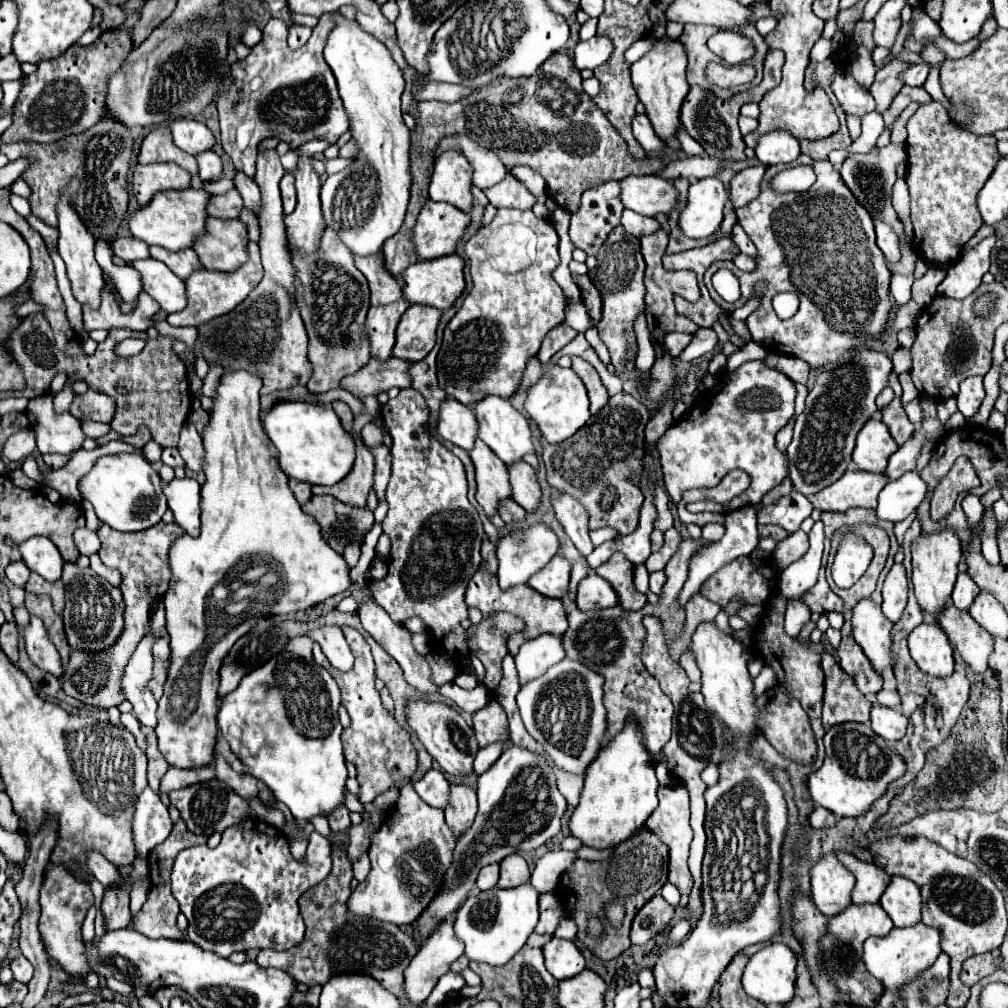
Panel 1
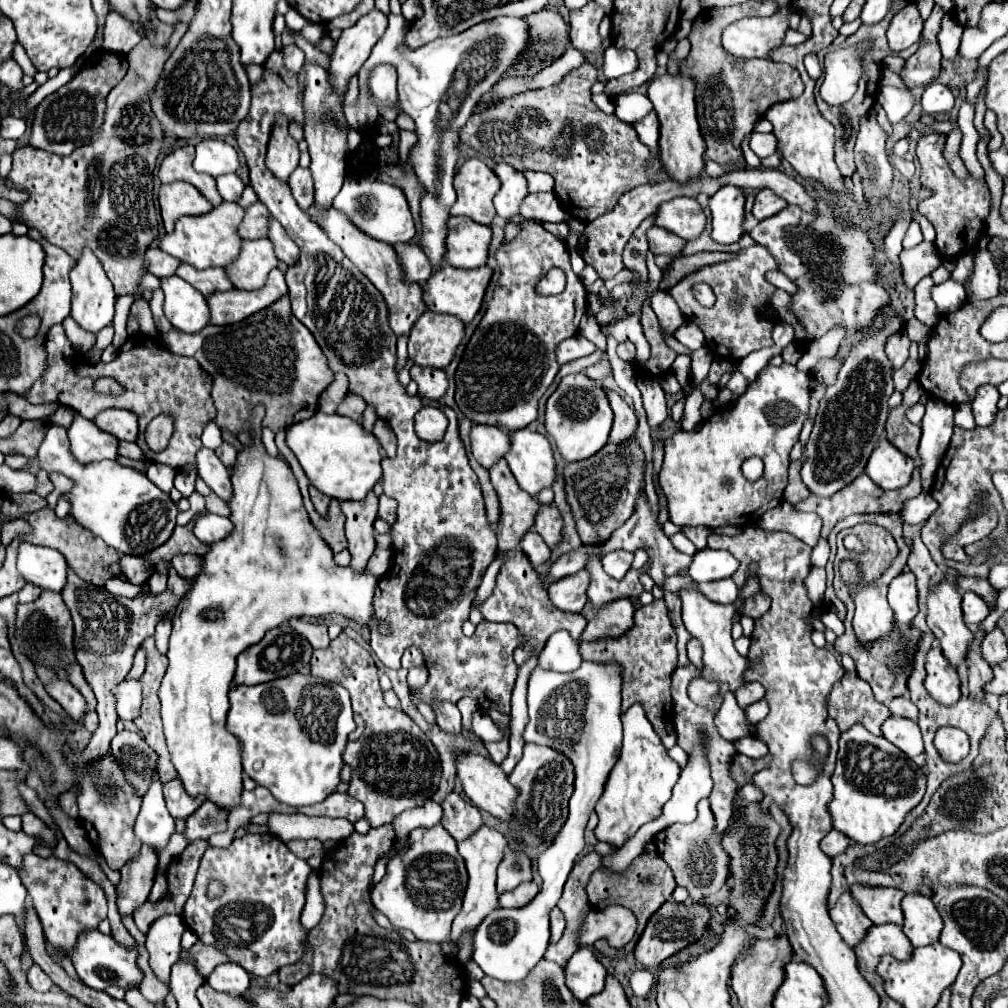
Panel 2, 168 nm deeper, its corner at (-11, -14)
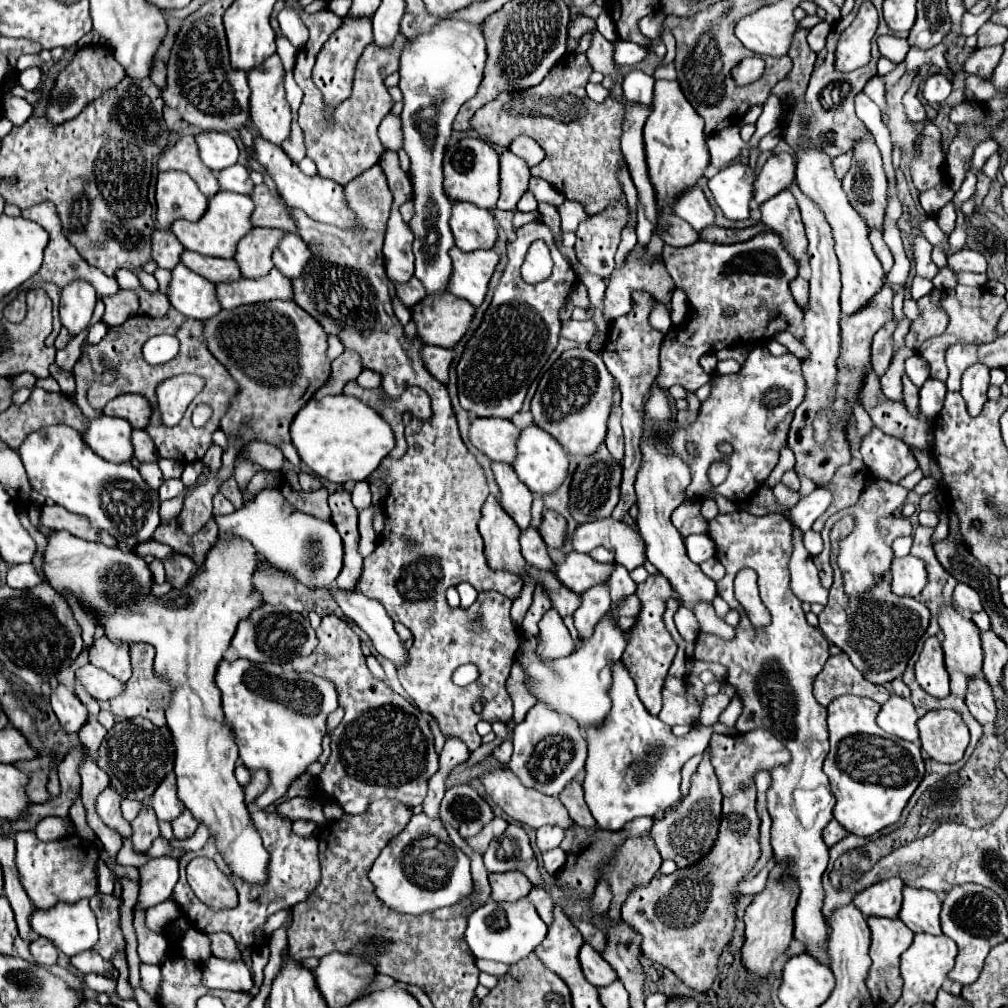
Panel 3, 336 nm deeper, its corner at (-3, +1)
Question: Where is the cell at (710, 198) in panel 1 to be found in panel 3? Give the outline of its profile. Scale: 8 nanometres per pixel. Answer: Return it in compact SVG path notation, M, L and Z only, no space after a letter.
M733 163L709 179L713 199L729 221L743 221L749 217L753 181L755 177L751 175L751 169L741 163Z

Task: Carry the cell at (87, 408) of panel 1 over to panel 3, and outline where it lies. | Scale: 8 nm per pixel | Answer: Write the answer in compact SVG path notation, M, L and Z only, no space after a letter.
M119 395L105 405L103 413L111 417L127 419L133 429L143 429L149 421L151 409L147 399L141 395Z

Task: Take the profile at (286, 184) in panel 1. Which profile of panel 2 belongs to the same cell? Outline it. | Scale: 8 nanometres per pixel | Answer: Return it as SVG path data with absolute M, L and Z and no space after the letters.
M297 168L289 176L289 186L293 190L293 196L297 204L305 210L307 206L313 204L313 180L311 180L311 170L309 168Z

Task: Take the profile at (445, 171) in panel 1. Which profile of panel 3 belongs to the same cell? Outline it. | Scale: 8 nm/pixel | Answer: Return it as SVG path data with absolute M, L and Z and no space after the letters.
M465 137L459 143L447 147L443 159L445 193L453 201L469 201L483 209L493 209L499 197L499 155L483 139Z

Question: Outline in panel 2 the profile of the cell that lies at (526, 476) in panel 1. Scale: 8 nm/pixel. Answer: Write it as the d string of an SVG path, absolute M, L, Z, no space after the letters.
M541 506L537 518L535 518L535 532L541 534L545 544L553 550L561 542L561 532L563 532L563 520L557 510L557 506Z

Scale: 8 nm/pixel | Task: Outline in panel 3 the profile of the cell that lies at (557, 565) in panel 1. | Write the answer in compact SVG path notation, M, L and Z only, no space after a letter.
M571 551L565 557L565 561L557 563L553 569L555 577L567 589L571 589L573 593L579 593L579 595L583 591L587 591L589 587L607 581L611 571L613 571L613 565L599 563L593 557L589 557L585 553L575 553L575 551Z

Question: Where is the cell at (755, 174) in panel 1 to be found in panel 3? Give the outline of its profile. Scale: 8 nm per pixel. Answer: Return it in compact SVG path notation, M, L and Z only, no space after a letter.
M789 153L771 155L763 169L759 171L755 179L755 193L753 199L757 203L765 203L767 199L775 197L783 189L789 187L789 183L795 177L795 161Z

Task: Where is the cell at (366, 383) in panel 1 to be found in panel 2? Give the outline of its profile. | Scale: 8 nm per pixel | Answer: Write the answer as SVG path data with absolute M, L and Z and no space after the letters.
M413 366L411 368L411 378L419 384L419 394L425 398L439 400L447 392L447 376L439 368L423 368L423 366Z

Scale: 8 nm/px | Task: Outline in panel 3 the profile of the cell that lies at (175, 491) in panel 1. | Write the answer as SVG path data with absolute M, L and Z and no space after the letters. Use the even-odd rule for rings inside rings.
M271 489L259 493L255 501L243 505L231 515L215 515L213 517L221 533L233 533L243 539L249 539L253 547L283 573L295 577L301 585L309 589L321 589L337 579L343 561L343 545L341 536L332 523L317 521L311 515L299 513L293 509L281 495L281 491ZM315 557L319 563L313 563Z

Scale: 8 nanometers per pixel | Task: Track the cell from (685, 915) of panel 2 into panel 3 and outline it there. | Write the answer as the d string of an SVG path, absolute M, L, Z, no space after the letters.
M765 729L737 735L713 733L709 749L723 793L723 817L715 847L699 863L677 869L673 875L657 873L647 887L633 889L621 911L621 919L641 935L643 955L671 969L699 993L705 993L717 977L719 953L729 943L735 927L733 889L759 857L759 815L755 811L757 791L753 775L789 761L785 745Z

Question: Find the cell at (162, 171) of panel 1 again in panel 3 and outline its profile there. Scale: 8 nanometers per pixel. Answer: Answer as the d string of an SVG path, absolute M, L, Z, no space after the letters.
M165 171L157 177L157 225L159 229L167 229L175 219L183 217L187 221L197 221L207 209L207 197L199 191L195 181L183 171Z

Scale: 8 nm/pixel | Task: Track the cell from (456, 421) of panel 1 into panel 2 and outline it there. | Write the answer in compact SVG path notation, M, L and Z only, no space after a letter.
M473 424L471 428L471 452L475 460L483 468L493 468L499 458L505 458L505 454L511 450L511 436L507 430L495 428L495 426L483 426Z

